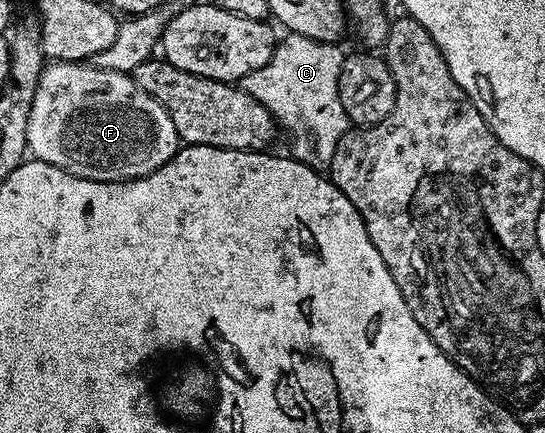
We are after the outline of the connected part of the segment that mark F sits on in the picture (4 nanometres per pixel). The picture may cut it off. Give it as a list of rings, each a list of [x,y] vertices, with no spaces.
[[[53,61],[46,64],[45,70],[39,75],[39,87],[35,87],[35,99],[31,99],[31,115],[27,119],[25,143],[28,152],[36,160],[51,163],[55,167],[67,171],[73,177],[82,177],[92,181],[134,181],[140,177],[146,177],[167,164],[177,154],[179,148],[179,138],[175,131],[175,123],[171,123],[171,115],[167,115],[164,107],[154,97],[147,95],[147,91],[143,91],[143,87],[139,87],[139,83],[135,83],[130,74],[120,73],[114,69],[101,69],[92,63],[80,61]]]

